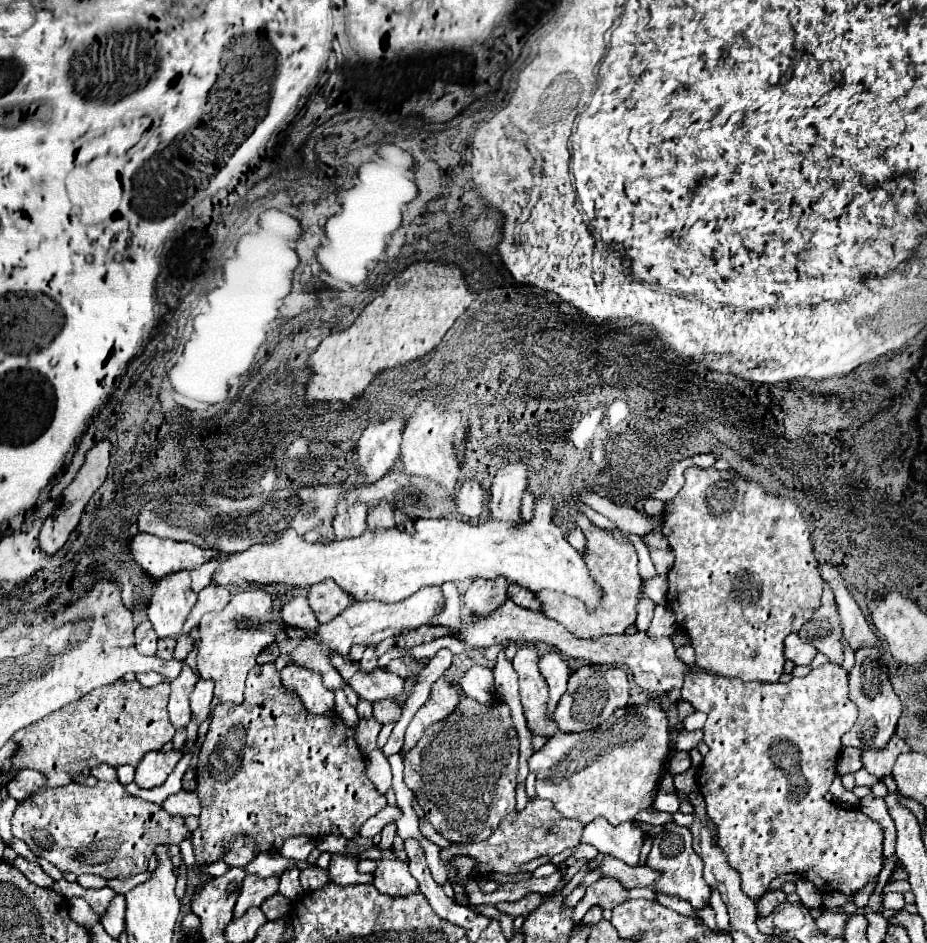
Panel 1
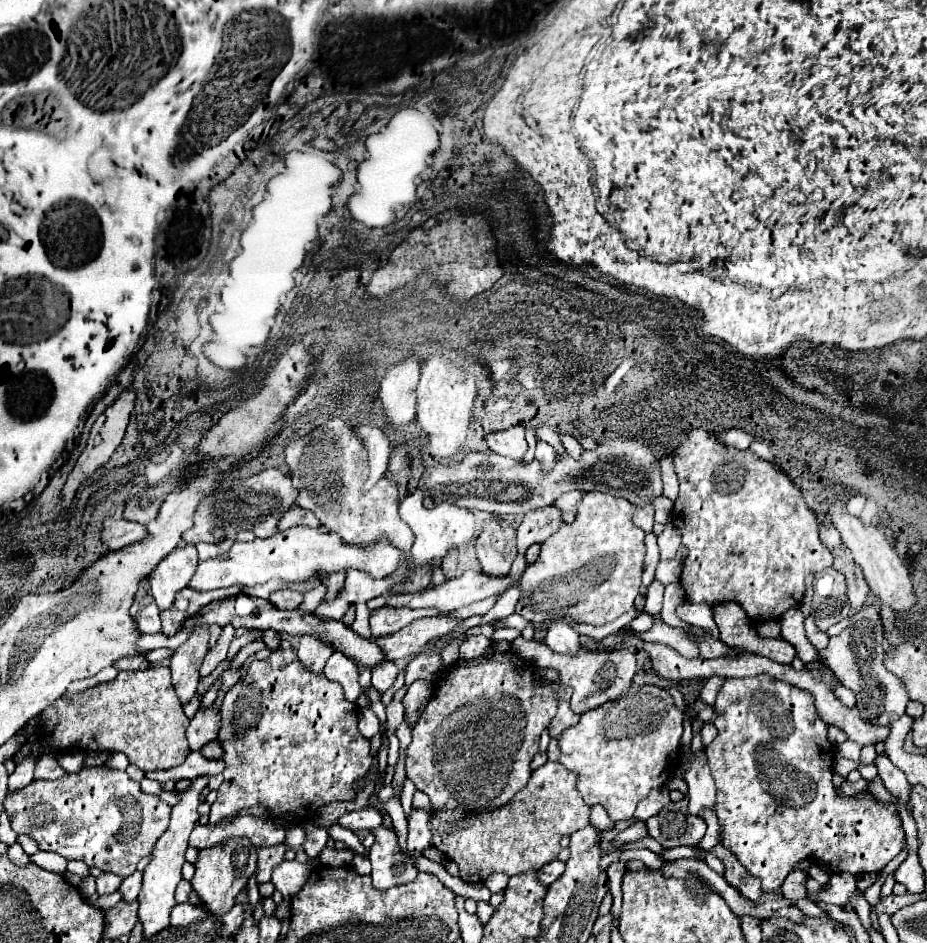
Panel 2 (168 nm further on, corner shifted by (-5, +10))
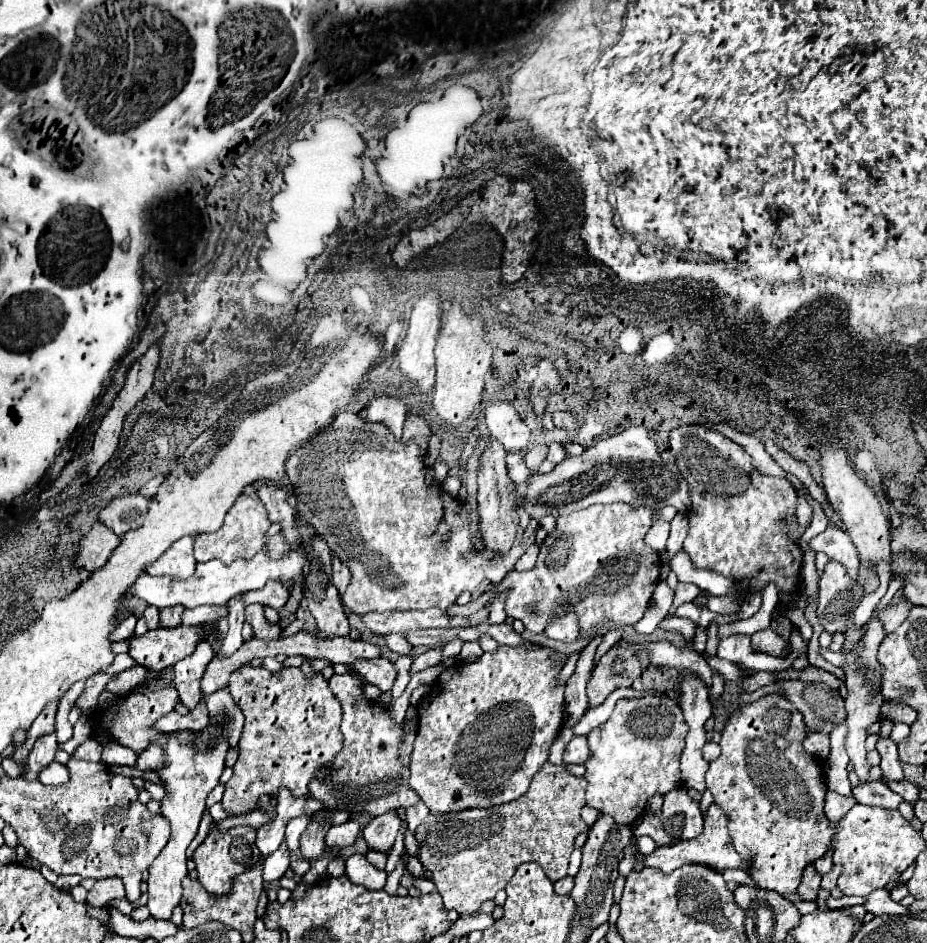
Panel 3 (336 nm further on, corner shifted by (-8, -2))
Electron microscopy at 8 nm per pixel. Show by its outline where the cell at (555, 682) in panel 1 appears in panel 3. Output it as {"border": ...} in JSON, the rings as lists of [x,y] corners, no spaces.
{"border":[[[566,610],[564,614],[554,616],[554,618],[548,622],[544,634],[546,634],[548,638],[552,638],[552,640],[574,642],[574,640],[578,638],[578,634],[580,634],[576,612],[574,612],[574,610]]]}

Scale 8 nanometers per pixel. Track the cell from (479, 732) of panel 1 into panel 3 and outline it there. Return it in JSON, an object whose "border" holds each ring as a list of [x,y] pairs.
{"border":[[[532,644],[532,646],[498,646],[494,652],[484,652],[480,658],[476,658],[474,662],[456,662],[454,666],[446,668],[436,684],[432,686],[430,694],[422,700],[422,704],[418,706],[418,734],[414,740],[414,750],[412,750],[412,758],[410,758],[410,786],[412,790],[422,798],[422,802],[430,808],[430,812],[448,812],[448,810],[466,810],[466,808],[490,808],[502,802],[512,802],[520,796],[526,794],[534,774],[542,768],[542,764],[548,760],[550,754],[550,746],[554,742],[554,738],[560,732],[562,726],[562,718],[564,718],[564,686],[566,684],[558,684],[558,676],[560,670],[564,668],[564,660],[558,660],[556,652],[548,646],[540,646],[540,644]]]}

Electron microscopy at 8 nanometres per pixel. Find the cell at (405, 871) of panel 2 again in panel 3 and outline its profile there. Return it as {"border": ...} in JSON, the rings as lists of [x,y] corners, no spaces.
{"border":[[[386,812],[382,816],[376,816],[368,822],[368,826],[362,830],[362,836],[364,840],[380,850],[380,852],[388,852],[396,840],[396,834],[398,834],[398,828],[400,828],[400,818],[396,812]]]}

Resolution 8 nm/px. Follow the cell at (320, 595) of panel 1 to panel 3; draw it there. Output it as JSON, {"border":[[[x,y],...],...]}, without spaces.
{"border":[[[332,558],[332,566],[334,566],[334,570],[332,570],[332,580],[334,580],[334,586],[338,588],[338,592],[342,594],[344,590],[346,590],[346,586],[348,586],[348,582],[350,582],[350,570],[348,570],[348,566],[344,564],[344,562],[340,562],[340,558]]]}

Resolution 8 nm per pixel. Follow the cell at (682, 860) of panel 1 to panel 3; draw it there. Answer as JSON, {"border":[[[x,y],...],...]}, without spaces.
{"border":[[[676,788],[664,796],[662,812],[652,816],[644,814],[634,826],[632,834],[650,836],[658,846],[678,842],[678,840],[694,840],[702,834],[702,810],[696,800],[692,800],[686,788]]]}

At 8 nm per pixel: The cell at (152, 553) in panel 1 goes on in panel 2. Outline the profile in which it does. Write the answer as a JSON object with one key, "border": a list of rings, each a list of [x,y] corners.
{"border":[[[107,518],[101,538],[109,550],[121,550],[133,542],[139,542],[147,536],[147,528],[139,522],[123,520],[123,518]]]}

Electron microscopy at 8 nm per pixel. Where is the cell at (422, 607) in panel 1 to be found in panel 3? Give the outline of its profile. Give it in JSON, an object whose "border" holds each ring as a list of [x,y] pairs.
{"border":[[[624,502],[614,504],[594,504],[586,510],[572,512],[568,516],[556,518],[556,528],[550,532],[544,542],[540,544],[540,554],[532,570],[528,572],[510,572],[500,584],[498,590],[492,594],[492,600],[486,608],[494,602],[498,594],[508,594],[506,598],[506,614],[510,618],[518,618],[524,622],[524,628],[532,634],[544,632],[548,620],[552,620],[558,608],[570,606],[576,610],[580,620],[580,634],[584,638],[594,636],[602,626],[626,626],[636,624],[652,598],[656,584],[660,582],[660,568],[662,560],[660,554],[654,552],[650,546],[644,544],[644,536],[650,528],[650,512],[642,506],[630,506]]]}

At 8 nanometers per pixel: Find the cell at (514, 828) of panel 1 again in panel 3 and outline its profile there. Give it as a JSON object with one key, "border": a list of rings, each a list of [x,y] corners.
{"border":[[[546,762],[542,770],[538,770],[538,774],[532,778],[528,794],[514,802],[506,802],[490,810],[428,814],[428,818],[414,832],[418,840],[418,860],[424,866],[424,876],[436,884],[438,894],[444,900],[444,906],[448,910],[456,910],[458,914],[478,912],[486,900],[494,898],[498,890],[504,890],[506,882],[524,862],[538,862],[540,866],[544,866],[544,872],[552,882],[564,878],[568,874],[568,860],[574,850],[574,840],[580,832],[588,830],[586,822],[580,818],[584,794],[586,778],[572,776],[564,762],[562,764]]]}

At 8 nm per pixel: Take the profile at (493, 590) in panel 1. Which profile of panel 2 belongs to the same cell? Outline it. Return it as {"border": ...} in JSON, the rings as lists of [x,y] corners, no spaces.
{"border":[[[489,518],[483,532],[475,540],[477,558],[481,562],[483,574],[487,576],[507,576],[517,556],[515,548],[515,528],[499,518]]]}

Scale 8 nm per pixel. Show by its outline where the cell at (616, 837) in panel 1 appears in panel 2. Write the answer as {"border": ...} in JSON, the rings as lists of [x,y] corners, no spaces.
{"border":[[[593,806],[591,808],[591,826],[595,826],[597,830],[611,830],[615,822],[611,822],[611,818],[607,818],[607,810],[603,806]]]}

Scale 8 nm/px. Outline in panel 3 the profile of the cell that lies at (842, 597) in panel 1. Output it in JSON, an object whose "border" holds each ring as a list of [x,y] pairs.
{"border":[[[828,524],[828,528],[822,534],[818,534],[808,542],[808,548],[812,548],[814,552],[826,552],[832,560],[844,564],[852,578],[858,578],[860,562],[858,562],[856,546],[850,542],[848,534],[842,532],[838,526]]]}

